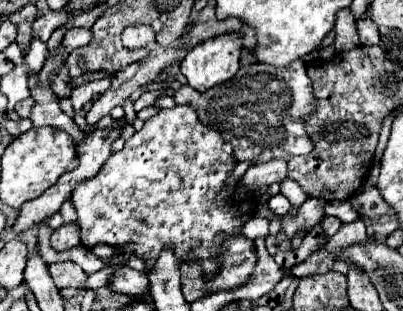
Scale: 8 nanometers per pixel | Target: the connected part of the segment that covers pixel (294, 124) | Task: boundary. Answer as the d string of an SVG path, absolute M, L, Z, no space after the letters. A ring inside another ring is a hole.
M294 60L286 68L274 68L260 62L240 66L238 74L226 84L214 86L206 92L198 92L184 84L174 92L176 104L188 104L198 112L198 120L208 128L214 128L222 134L222 138L232 144L232 158L238 162L266 164L270 160L292 160L294 156L306 156L312 152L312 140L306 132L308 114L318 106L316 96L312 94L312 84L306 74L306 64L302 60Z

